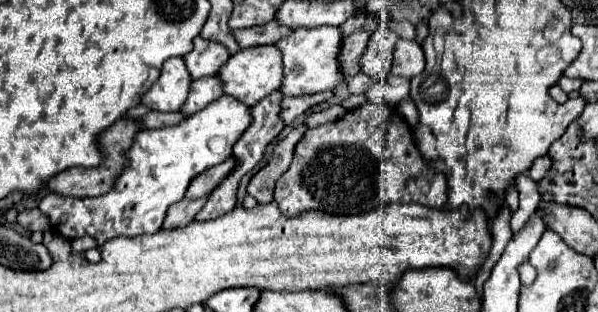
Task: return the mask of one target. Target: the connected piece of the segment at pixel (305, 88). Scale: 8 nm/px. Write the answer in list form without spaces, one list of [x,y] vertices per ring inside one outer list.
[[[319,27],[319,29],[305,29],[305,31],[295,29],[287,37],[279,39],[275,47],[283,55],[283,81],[279,91],[285,97],[329,91],[347,81],[343,73],[339,73],[339,29],[337,27]]]

